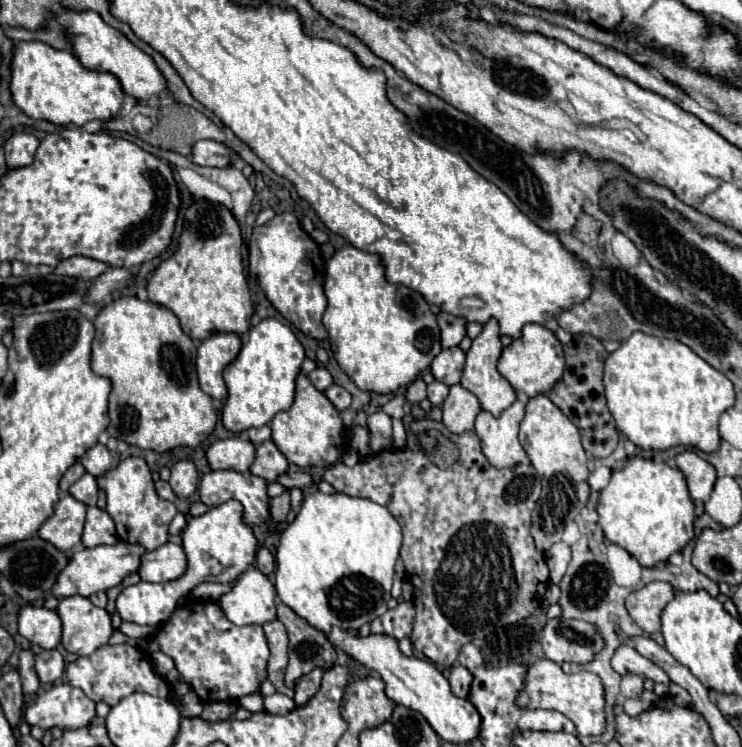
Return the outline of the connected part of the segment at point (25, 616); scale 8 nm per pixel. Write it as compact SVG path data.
M26 605L18 617L18 629L30 643L40 645L42 649L54 649L60 643L62 621L54 611Z

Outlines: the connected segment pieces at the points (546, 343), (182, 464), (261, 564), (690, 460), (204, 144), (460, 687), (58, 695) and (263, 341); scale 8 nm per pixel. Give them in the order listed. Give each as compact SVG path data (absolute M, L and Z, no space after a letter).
M528 323L522 329L522 337L514 339L508 347L504 347L502 357L498 361L498 371L514 387L514 391L524 391L528 397L548 393L554 387L554 383L560 381L564 371L562 343L544 325Z
M178 461L172 467L172 475L170 475L170 487L176 493L176 497L180 499L188 499L194 491L196 491L196 483L198 483L198 471L194 467L192 461Z
M266 547L258 549L256 569L260 569L260 573L264 573L264 575L270 575L274 571L274 557L272 557L272 553Z
M694 451L680 453L676 457L676 467L686 477L690 497L706 503L712 489L714 489L714 483L716 483L716 469L708 461L700 459Z
M198 141L192 149L192 163L208 165L208 167L230 167L232 165L232 149L218 141Z
M454 665L448 681L452 685L452 691L458 697L468 697L468 691L470 691L470 685L472 685L472 673L464 665Z
M70 683L52 685L44 693L40 693L36 701L24 711L28 725L38 725L42 729L60 727L64 731L88 727L94 717L96 703L88 699L82 689L76 689Z
M272 317L254 325L238 359L224 371L224 381L228 387L228 399L222 411L224 427L232 433L242 433L250 427L268 425L276 413L286 411L294 403L296 377L304 357L304 347L288 325Z

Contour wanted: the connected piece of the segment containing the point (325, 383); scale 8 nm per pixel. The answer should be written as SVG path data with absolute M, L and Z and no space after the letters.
M316 367L308 379L312 381L312 385L318 389L318 391L326 391L330 385L332 385L332 375L326 371L326 367Z

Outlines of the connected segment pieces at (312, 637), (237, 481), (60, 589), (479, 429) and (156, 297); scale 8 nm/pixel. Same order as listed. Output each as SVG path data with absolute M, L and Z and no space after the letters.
M278 603L278 619L286 625L286 631L288 631L288 637L290 637L290 661L288 661L288 667L286 667L286 685L288 687L294 687L294 683L302 677L302 675L308 675L312 669L316 667L332 667L334 665L334 659L336 659L336 653L334 653L334 647L332 643L328 641L328 637L316 629L312 629L308 625L308 621L304 621L302 617L298 617L288 605L284 603Z
M210 471L200 479L200 501L208 507L236 499L244 505L244 519L248 525L262 525L268 521L266 481L250 471Z
M118 541L114 545L98 545L92 549L80 549L72 553L72 561L68 567L60 573L56 585L52 587L54 597L70 597L70 595L82 595L90 597L96 591L106 591L116 585L120 585L128 575L136 573L140 569L140 559L146 553L142 545L132 545L126 541Z
M512 403L500 417L482 411L476 417L476 435L482 443L482 453L496 469L516 467L526 461L526 453L518 441L518 427L524 419L526 403Z
M194 201L186 211L186 229L182 231L178 251L160 263L146 285L148 299L170 309L196 345L214 333L244 335L250 329L254 305L240 249L242 235L232 211L220 203Z

